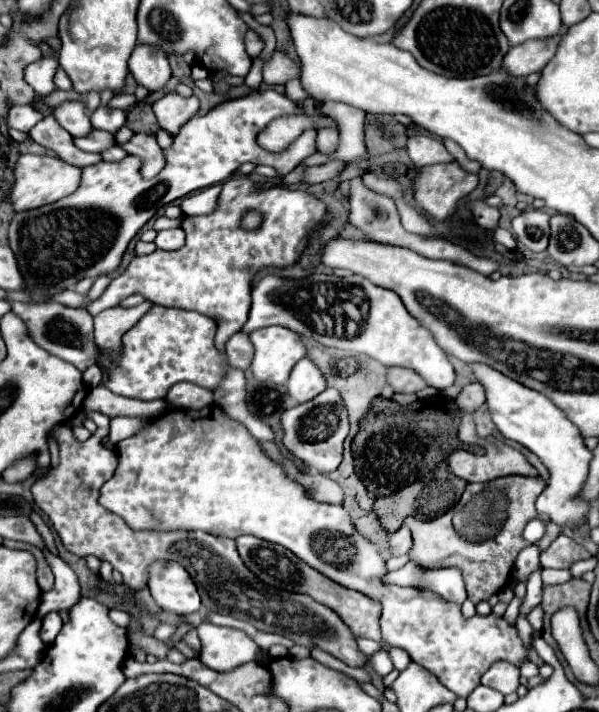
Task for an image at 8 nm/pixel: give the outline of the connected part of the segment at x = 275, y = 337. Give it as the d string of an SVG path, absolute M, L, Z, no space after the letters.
M263 327L251 333L255 357L251 371L259 381L287 383L291 369L305 357L301 335L285 327Z

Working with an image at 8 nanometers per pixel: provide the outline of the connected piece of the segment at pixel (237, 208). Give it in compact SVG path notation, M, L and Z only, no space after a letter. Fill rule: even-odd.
M235 175L225 181L219 205L213 213L183 217L181 229L185 231L187 241L181 249L155 249L155 253L135 257L125 273L113 279L97 301L87 303L87 311L97 315L103 309L117 307L129 295L141 293L155 305L189 309L213 317L217 323L221 323L215 345L223 351L225 341L247 321L253 275L263 267L293 265L301 257L311 231L325 221L327 207L311 193L285 189L279 185L259 189L251 177ZM247 211L259 211L263 215L263 221L257 229L241 227L241 219Z

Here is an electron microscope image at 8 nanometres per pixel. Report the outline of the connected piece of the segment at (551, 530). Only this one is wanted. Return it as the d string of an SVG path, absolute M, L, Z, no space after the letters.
M549 521L549 523L547 523L547 529L545 529L545 535L543 535L535 545L537 545L541 551L545 551L545 549L559 537L559 533L561 533L561 527L557 527L555 523Z

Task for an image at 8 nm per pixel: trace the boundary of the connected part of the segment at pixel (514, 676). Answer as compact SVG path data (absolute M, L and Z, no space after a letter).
M497 661L481 677L481 683L503 693L503 695L509 695L509 693L517 691L517 687L519 687L519 669L513 667L511 663L507 663L507 661Z

